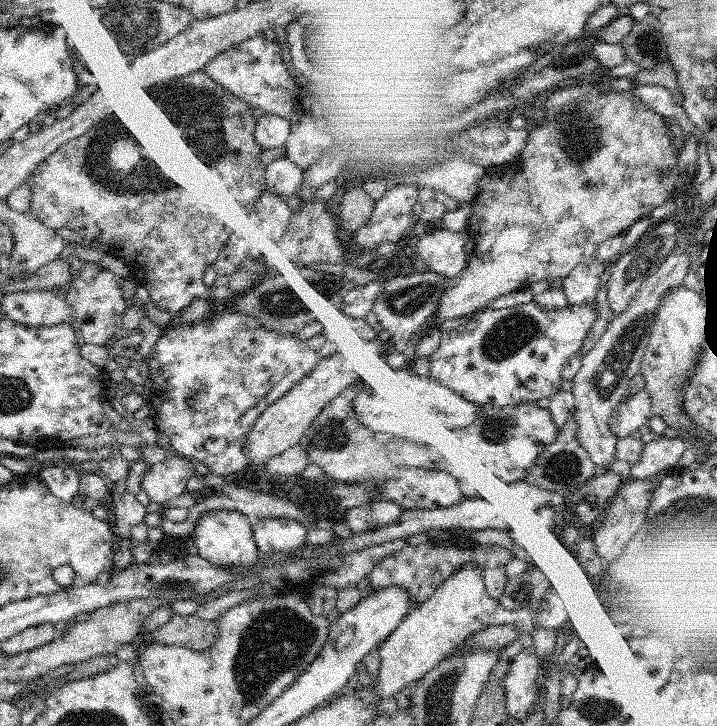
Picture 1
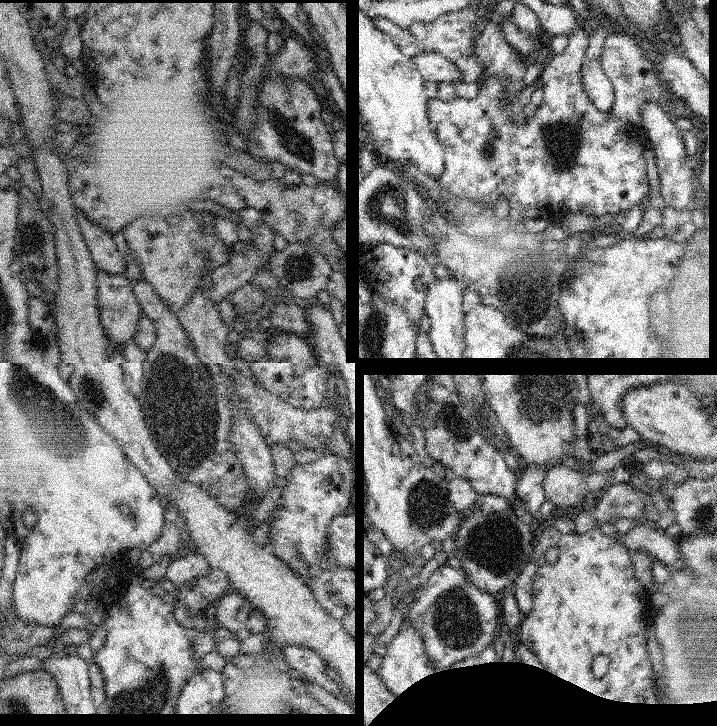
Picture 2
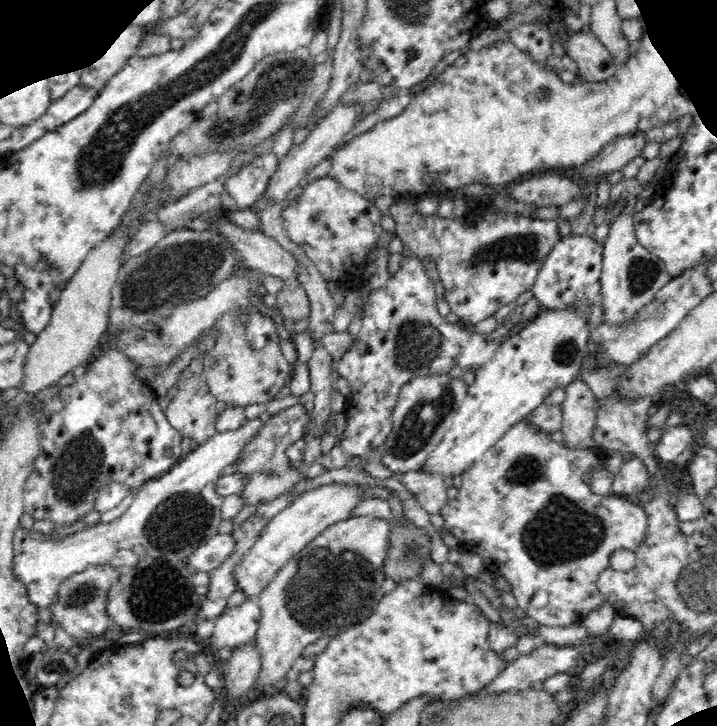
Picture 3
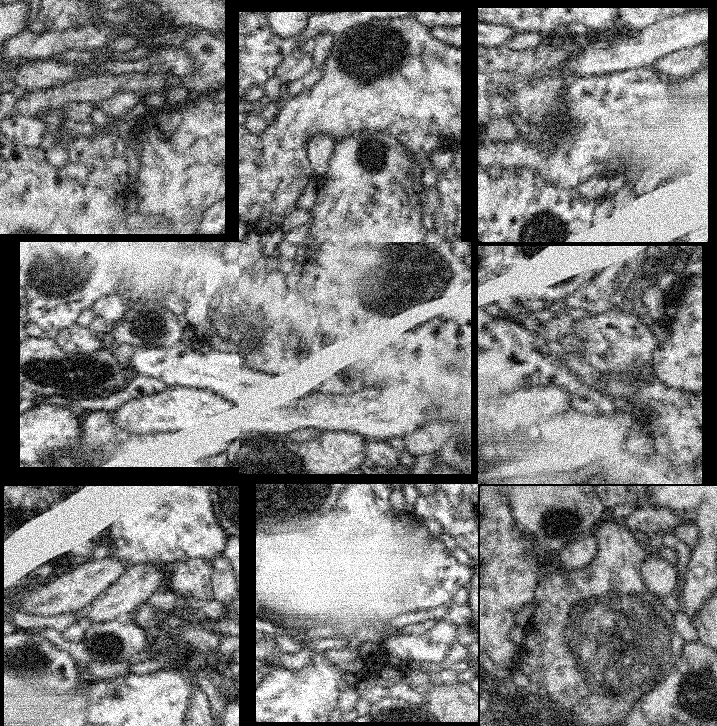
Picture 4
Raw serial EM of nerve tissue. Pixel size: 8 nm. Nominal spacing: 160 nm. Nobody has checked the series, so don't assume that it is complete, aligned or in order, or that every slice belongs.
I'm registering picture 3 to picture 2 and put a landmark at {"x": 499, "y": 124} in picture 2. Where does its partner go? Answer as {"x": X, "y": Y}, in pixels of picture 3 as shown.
{"x": 553, "y": 468}

